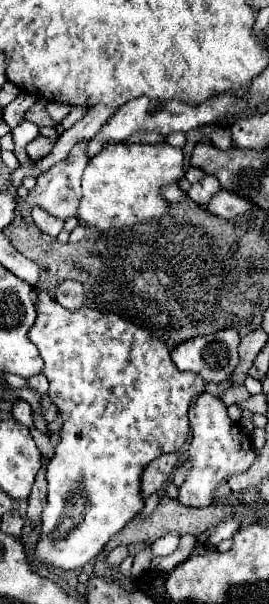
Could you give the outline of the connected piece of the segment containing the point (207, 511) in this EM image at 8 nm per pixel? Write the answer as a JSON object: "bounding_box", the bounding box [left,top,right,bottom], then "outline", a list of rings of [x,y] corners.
{"bounding_box":[103,496,227,556],"outline":[[[165,496],[165,498],[159,502],[157,510],[155,510],[149,518],[137,516],[137,518],[133,518],[117,536],[113,536],[113,538],[109,540],[109,544],[105,546],[105,550],[103,550],[103,556],[107,556],[107,552],[111,552],[111,550],[113,550],[115,546],[119,546],[119,544],[153,542],[153,540],[157,540],[157,538],[169,534],[169,532],[175,532],[175,534],[179,534],[179,536],[183,536],[183,534],[199,536],[199,534],[205,532],[209,526],[213,526],[213,524],[217,524],[217,522],[221,522],[221,520],[225,520],[225,518],[227,518],[227,506],[223,506],[223,504],[211,504],[211,506],[207,506],[207,508],[189,508],[189,506],[183,506],[179,500],[173,500],[173,498],[167,498],[167,496]]]}

